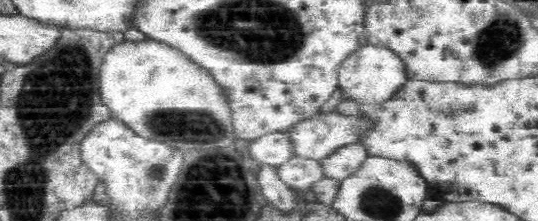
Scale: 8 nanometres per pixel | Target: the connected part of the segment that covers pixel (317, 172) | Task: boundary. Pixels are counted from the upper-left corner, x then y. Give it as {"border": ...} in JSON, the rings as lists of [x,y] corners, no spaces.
{"border":[[[297,156],[278,168],[280,178],[297,191],[309,190],[318,180],[326,178],[320,160]]]}

